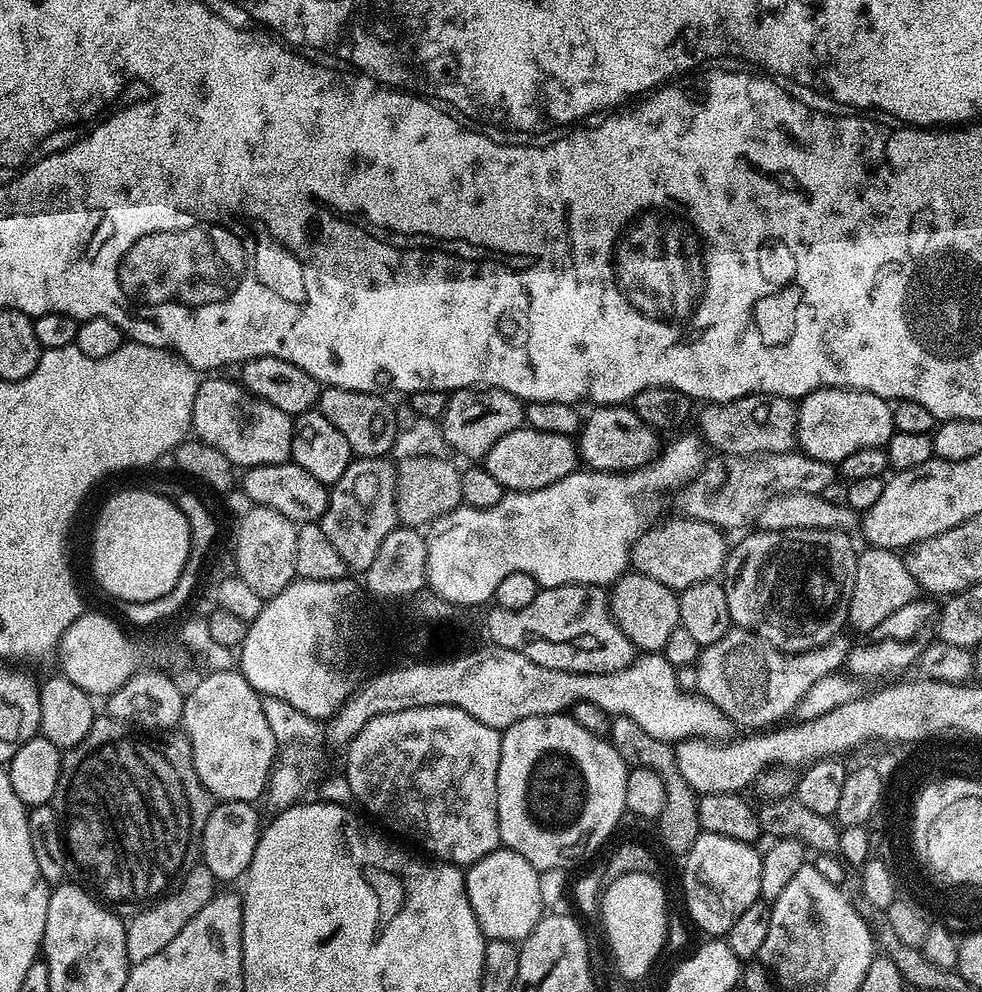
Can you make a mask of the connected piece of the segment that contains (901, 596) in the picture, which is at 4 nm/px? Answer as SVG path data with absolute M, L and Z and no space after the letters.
M865 547L856 558L856 581L852 591L852 601L848 604L849 625L853 624L861 634L874 630L894 610L902 610L910 601L917 599L918 585L910 570L906 570L903 559L893 549Z

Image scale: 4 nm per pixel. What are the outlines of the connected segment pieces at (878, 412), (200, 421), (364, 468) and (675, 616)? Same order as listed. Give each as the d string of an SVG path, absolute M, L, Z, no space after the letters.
M819 388L799 401L796 442L799 451L813 460L839 465L846 454L863 448L884 448L894 431L892 404L869 392L853 388Z
M201 379L198 394L194 394L194 410L192 411L192 432L210 446L217 447L237 469L245 470L267 464L286 463L292 455L292 422L278 406L270 406L261 396L247 392L243 384L232 380Z
M361 456L348 465L346 474L331 485L328 508L318 521L330 538L334 550L342 554L342 562L356 574L362 574L374 562L378 546L390 530L398 527L396 519L396 464L383 456Z
M629 570L611 585L606 597L613 620L636 649L644 654L663 653L670 634L680 627L680 597L673 589L662 586L662 582L654 582L654 578L646 578L646 574Z

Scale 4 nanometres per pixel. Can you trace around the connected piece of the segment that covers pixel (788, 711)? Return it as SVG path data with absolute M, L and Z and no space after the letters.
M733 627L718 642L701 647L700 659L694 665L698 674L695 691L722 710L733 725L741 724L741 729L762 730L777 725L795 713L798 702L818 678L839 673L847 665L850 643L846 636L838 635L814 650L791 653L780 652L761 636Z

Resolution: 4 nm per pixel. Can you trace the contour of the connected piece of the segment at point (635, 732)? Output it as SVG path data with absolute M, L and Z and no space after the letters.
M625 716L611 717L607 739L611 740L614 750L618 750L620 757L632 768L649 768L654 770L654 774L658 774L658 778L662 778L662 783L666 786L666 807L658 821L660 840L677 858L683 857L692 849L702 829L698 822L697 793L692 791L686 778L682 778L673 745L646 734L646 730L642 730L642 726L634 722L634 718Z

